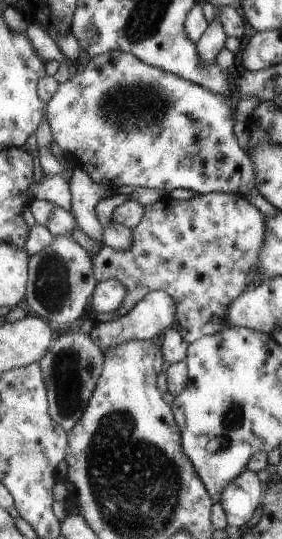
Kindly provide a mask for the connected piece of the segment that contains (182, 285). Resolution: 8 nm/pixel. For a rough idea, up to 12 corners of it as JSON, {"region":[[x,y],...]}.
{"region":[[229,193],[143,207],[94,279],[154,290],[188,342],[251,288],[264,215]]}

